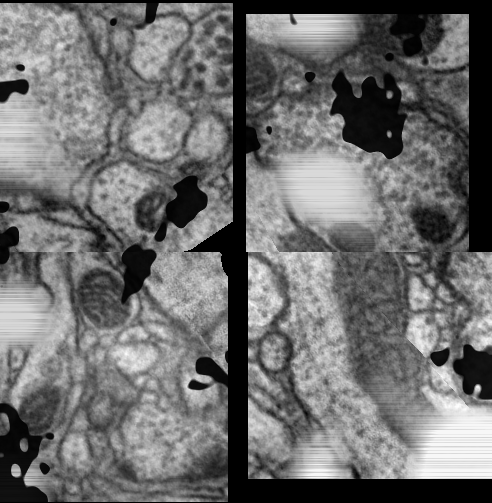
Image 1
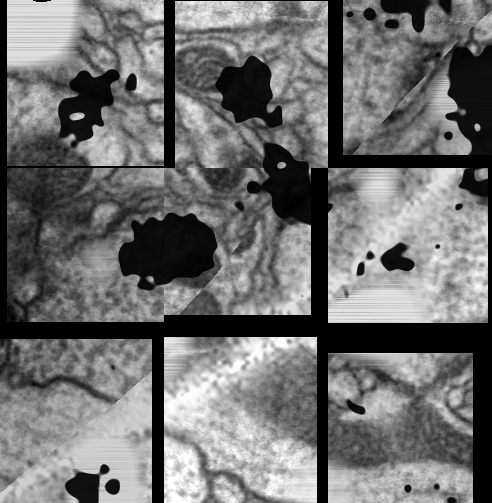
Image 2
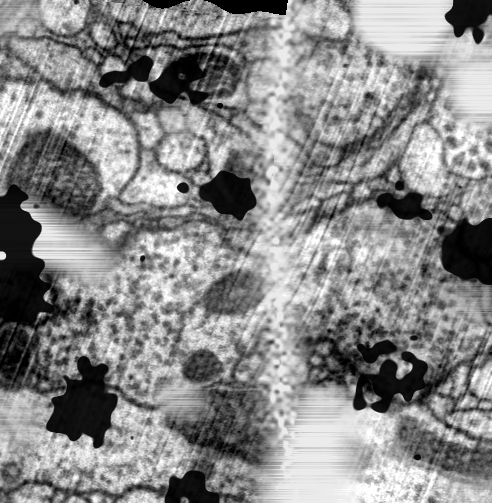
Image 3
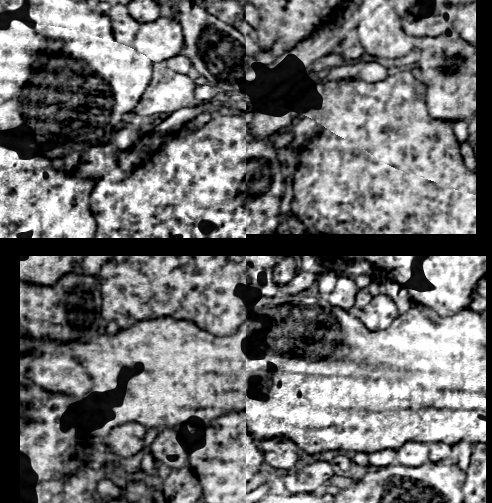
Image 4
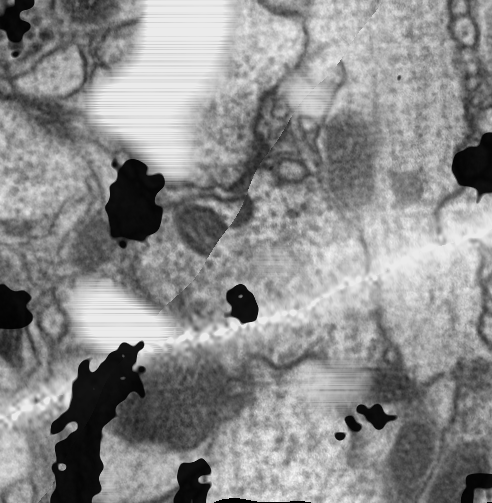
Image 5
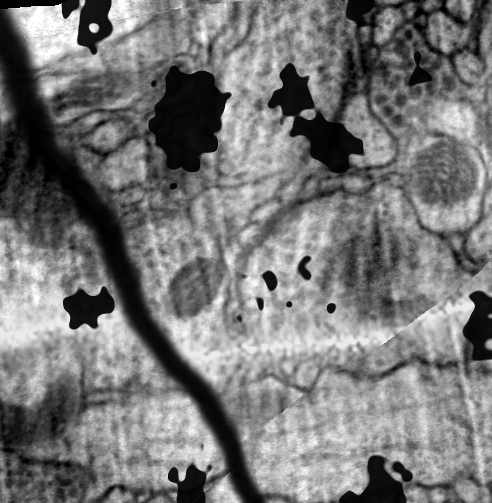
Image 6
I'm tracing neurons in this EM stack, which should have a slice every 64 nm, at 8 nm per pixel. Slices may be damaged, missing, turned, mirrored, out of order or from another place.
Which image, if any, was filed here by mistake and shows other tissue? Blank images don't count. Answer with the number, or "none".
none

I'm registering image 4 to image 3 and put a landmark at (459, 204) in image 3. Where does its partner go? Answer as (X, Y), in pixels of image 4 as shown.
(424, 65)

